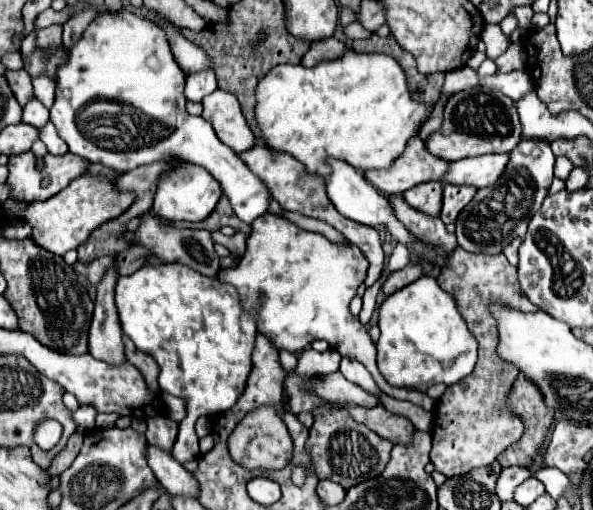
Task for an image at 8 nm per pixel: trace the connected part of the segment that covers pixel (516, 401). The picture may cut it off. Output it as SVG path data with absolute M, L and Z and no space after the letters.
M523 374L517 376L513 392L509 396L509 406L525 424L525 432L513 448L507 448L497 460L501 466L529 466L533 454L545 442L545 434L555 418L555 410L545 404L541 390L527 380Z

